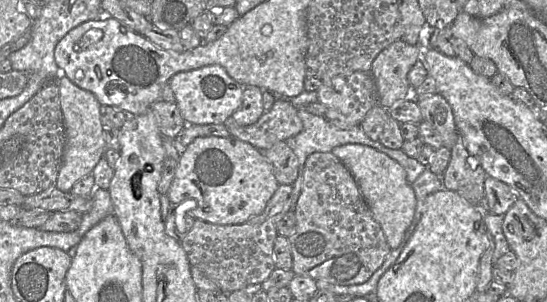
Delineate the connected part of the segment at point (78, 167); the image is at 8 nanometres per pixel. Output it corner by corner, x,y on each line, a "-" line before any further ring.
59,75
57,84
65,126
65,147
55,187
63,192
70,192
77,181
92,174
107,147
100,119
101,105
94,94
78,87
66,75

